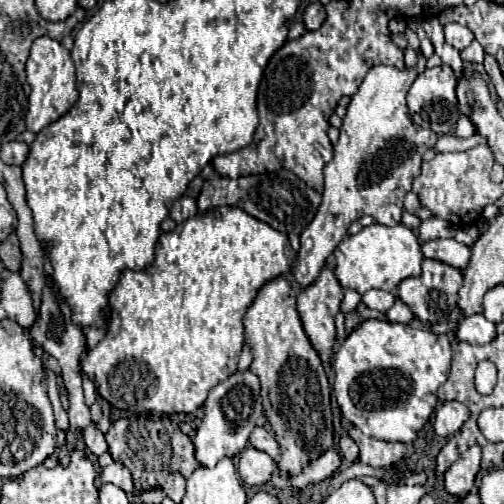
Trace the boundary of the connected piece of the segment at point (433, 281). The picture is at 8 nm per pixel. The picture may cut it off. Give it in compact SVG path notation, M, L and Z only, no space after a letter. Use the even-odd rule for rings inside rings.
M426 258L422 262L422 274L406 278L398 284L398 298L412 310L412 314L424 324L446 322L458 302L458 290L462 288L462 272L440 260Z

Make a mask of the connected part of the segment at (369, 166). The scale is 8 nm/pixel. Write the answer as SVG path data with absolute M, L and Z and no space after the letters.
M424 57L418 58L417 64L412 70L408 70L408 68L398 70L398 68L392 68L392 66L374 66L366 74L358 92L352 96L348 112L342 120L340 140L334 146L334 158L324 168L322 204L320 204L314 220L300 234L300 250L298 250L298 260L292 268L292 274L302 288L314 284L314 280L320 276L322 268L326 266L326 258L332 254L336 244L348 234L348 226L354 220L358 220L360 216L368 214L378 224L384 224L384 226L400 224L402 200L404 200L404 194L410 192L412 178L416 178L418 172L420 172L422 154L430 146L434 146L436 140L438 140L438 136L432 130L416 126L410 120L410 114L408 114L408 108L406 108L406 92L408 92L410 84L414 82L416 76L426 69L426 62L427 59Z

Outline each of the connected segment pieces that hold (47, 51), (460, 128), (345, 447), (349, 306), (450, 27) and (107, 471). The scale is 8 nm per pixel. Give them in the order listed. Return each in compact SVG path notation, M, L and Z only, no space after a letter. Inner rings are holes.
M48 36L36 38L26 62L26 76L28 84L32 88L28 96L28 114L26 114L26 128L34 134L38 134L46 124L62 118L72 104L78 100L76 90L76 68L70 58L70 52L58 42Z
M460 118L458 124L456 124L456 136L458 136L458 138L468 138L468 136L472 136L472 134L476 134L474 124L472 124L468 118Z
M344 434L344 436L340 438L338 450L340 450L340 454L342 454L348 462L356 462L356 460L358 460L358 446L356 446L356 442L354 442L350 436Z
M344 290L344 298L342 298L342 306L340 306L342 312L346 314L346 312L354 310L358 304L360 304L360 294L356 290Z
M446 24L444 26L444 34L446 34L446 42L450 46L454 46L456 50L466 48L474 40L474 34L462 24Z
M114 462L114 464L106 466L106 468L102 468L102 470L100 470L100 482L102 482L102 484L114 484L114 486L122 488L126 494L132 494L132 490L134 490L132 474L130 474L130 470L128 470L124 464L120 464L120 462Z

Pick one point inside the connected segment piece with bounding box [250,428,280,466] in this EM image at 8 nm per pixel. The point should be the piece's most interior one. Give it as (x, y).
(261, 439)

